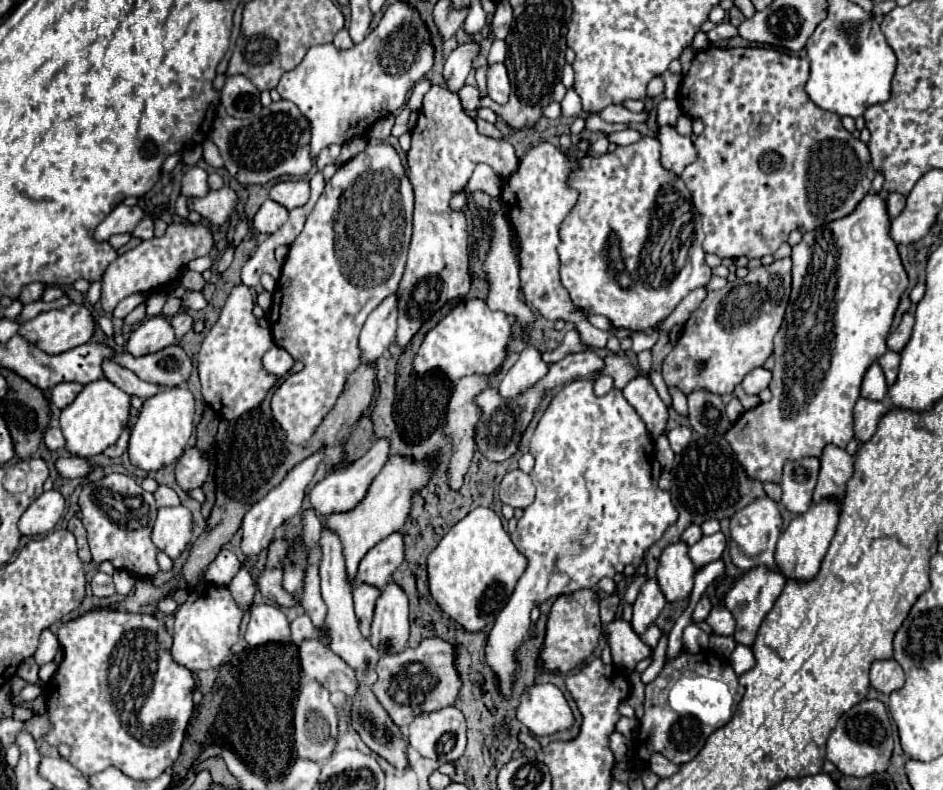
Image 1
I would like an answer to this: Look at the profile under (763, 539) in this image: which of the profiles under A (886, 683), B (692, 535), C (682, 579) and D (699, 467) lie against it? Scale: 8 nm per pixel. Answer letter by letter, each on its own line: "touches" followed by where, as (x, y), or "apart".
A: apart
B: apart
C: apart
D: touches (747, 505)

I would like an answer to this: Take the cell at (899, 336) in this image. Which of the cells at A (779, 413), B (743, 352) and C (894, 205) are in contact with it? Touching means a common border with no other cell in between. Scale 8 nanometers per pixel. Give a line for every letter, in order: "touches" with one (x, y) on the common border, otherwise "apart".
A: touches (887, 337)
B: apart
C: apart

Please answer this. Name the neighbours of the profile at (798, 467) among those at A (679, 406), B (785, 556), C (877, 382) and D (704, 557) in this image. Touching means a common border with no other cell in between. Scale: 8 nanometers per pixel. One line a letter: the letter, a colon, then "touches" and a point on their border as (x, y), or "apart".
A: apart
B: touches (805, 511)
C: apart
D: apart

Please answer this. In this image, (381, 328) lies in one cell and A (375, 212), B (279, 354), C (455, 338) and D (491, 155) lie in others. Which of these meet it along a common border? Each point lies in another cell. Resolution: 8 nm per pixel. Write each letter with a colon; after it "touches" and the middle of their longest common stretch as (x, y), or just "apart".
A: touches (365, 321)
B: apart
C: apart
D: touches (396, 316)

